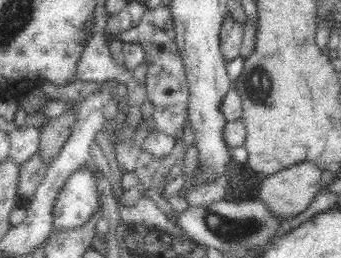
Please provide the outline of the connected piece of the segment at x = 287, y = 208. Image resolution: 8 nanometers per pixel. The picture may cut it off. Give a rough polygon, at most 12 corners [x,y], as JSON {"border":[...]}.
{"border":[[308,160],[265,176],[257,199],[273,216],[309,208],[323,170]]}

